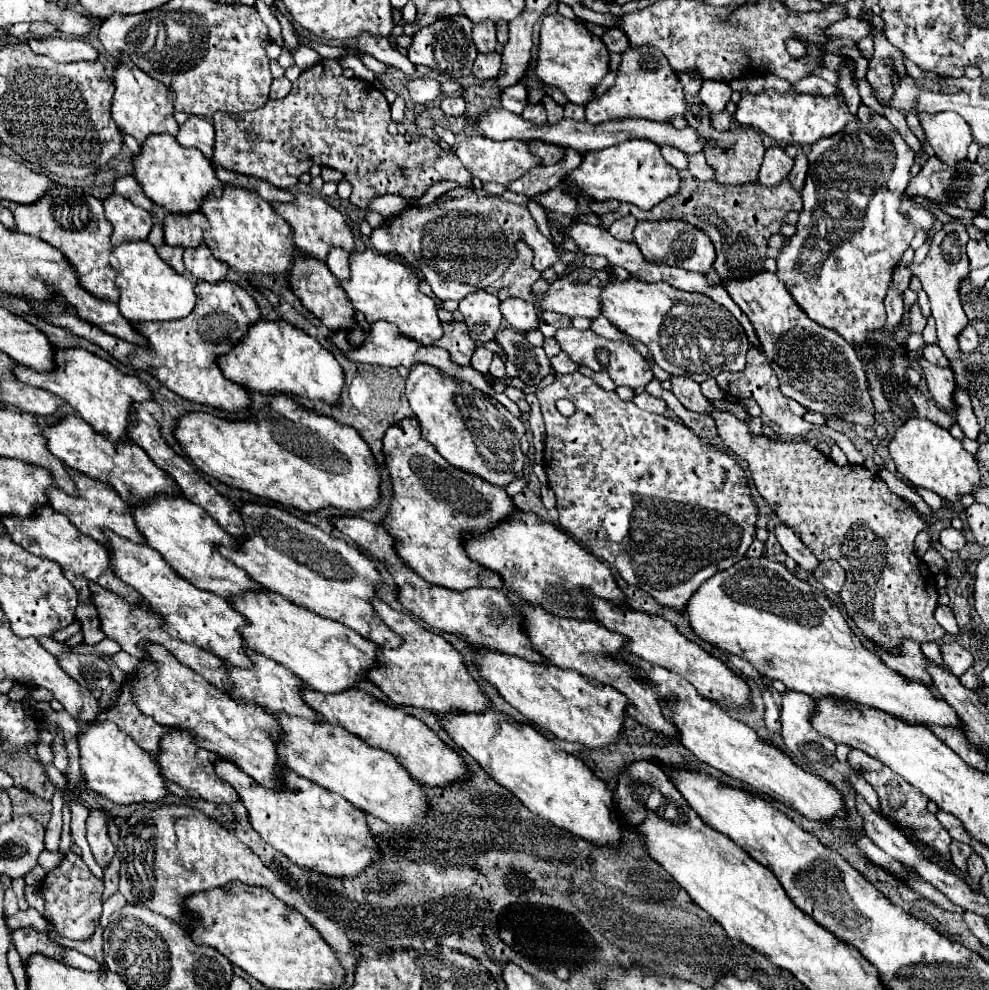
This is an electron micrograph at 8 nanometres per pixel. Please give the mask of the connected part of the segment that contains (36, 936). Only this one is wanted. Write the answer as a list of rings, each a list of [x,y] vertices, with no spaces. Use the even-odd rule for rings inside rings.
[[[26,926],[26,928],[14,930],[12,932],[12,942],[14,942],[14,946],[16,946],[24,964],[28,962],[28,958],[32,954],[38,954],[38,952],[56,960],[56,962],[64,962],[64,956],[62,956],[64,950],[56,942],[52,942],[44,932],[36,930],[36,928]]]

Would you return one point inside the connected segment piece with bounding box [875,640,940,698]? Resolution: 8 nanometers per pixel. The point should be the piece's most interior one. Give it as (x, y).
(911, 665)

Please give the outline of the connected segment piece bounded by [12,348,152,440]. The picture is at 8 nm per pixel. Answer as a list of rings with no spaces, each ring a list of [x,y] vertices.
[[[56,348],[56,366],[48,372],[36,372],[22,364],[12,368],[12,374],[32,386],[50,390],[58,398],[66,400],[96,432],[106,434],[110,440],[128,440],[128,416],[132,414],[132,402],[152,400],[146,384],[132,374],[122,374],[108,360],[98,358],[82,348]]]

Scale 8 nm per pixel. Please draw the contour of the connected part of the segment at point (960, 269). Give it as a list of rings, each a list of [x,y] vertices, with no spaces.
[[[960,222],[944,224],[944,228],[934,234],[926,260],[914,268],[914,274],[920,278],[922,288],[928,294],[930,304],[932,304],[932,318],[936,320],[936,330],[938,330],[938,346],[942,348],[944,356],[950,362],[950,368],[956,378],[956,386],[962,390],[968,390],[968,376],[966,376],[968,364],[960,358],[960,348],[958,348],[956,338],[968,326],[968,318],[960,304],[958,286],[960,286],[960,280],[968,274],[968,256],[964,252],[964,244],[968,240],[970,238],[966,234],[966,228]]]

